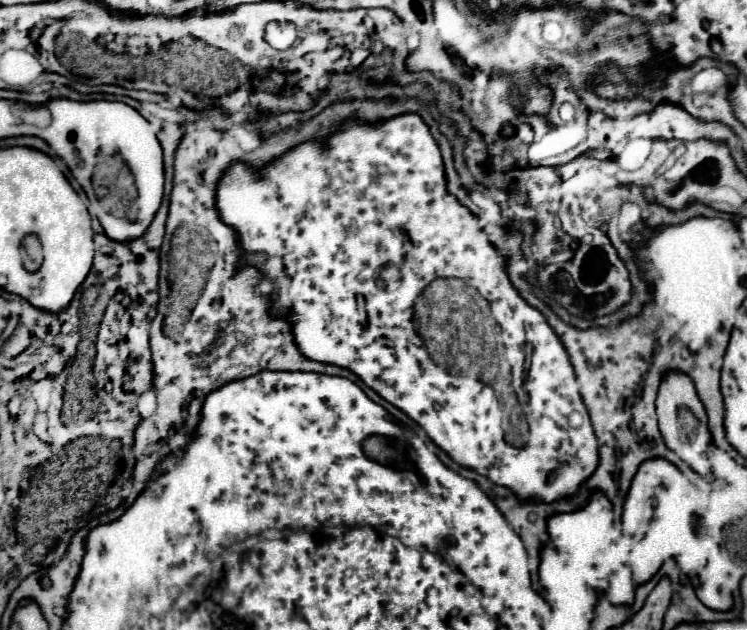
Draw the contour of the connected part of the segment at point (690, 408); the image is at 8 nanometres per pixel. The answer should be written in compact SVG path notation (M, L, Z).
M669 372L669 376L665 376L665 380L661 382L661 388L659 388L659 394L657 394L657 416L659 416L659 430L663 434L667 448L679 452L685 462L695 460L693 456L701 448L713 446L713 438L707 428L705 408L699 400L689 376L681 374L681 372Z

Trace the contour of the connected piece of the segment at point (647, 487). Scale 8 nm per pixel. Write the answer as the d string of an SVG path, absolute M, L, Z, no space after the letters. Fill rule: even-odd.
M647 460L641 464L637 476L633 478L631 490L627 494L625 506L623 506L623 544L625 544L625 558L627 558L627 566L631 570L631 576L635 580L635 586L641 586L645 582L649 582L659 568L663 566L663 562L671 556L673 546L681 546L679 542L685 540L685 528L691 520L693 514L699 516L699 498L697 498L697 490L693 484L687 484L687 478L667 460Z

